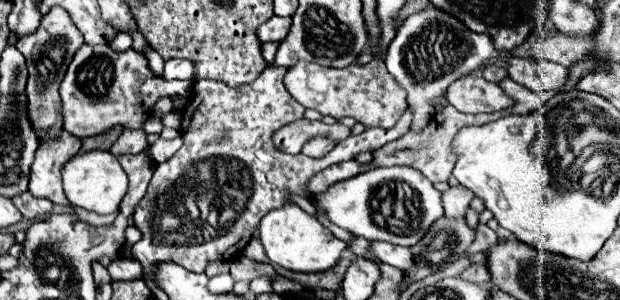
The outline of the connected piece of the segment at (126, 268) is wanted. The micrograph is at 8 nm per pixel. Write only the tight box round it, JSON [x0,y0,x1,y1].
[107,256,143,280]

